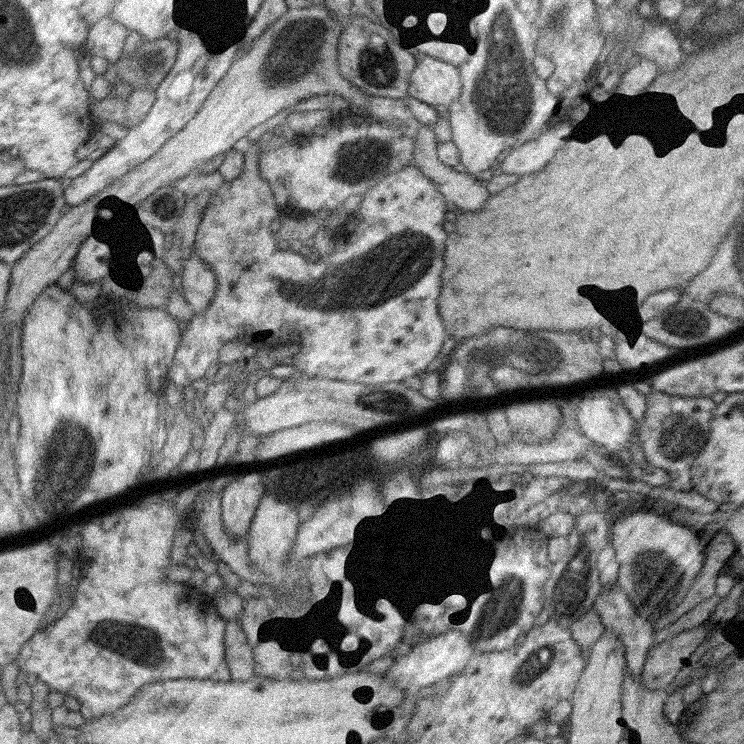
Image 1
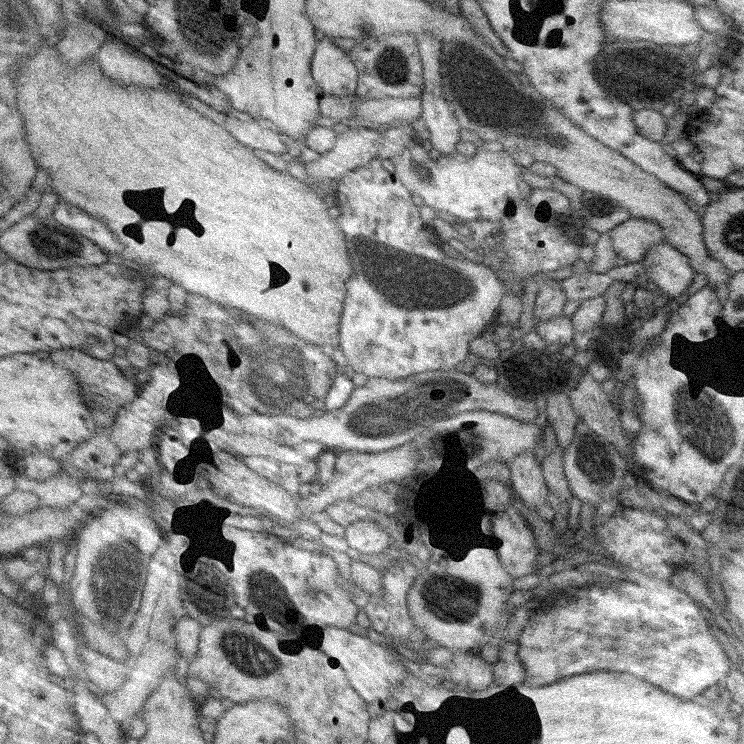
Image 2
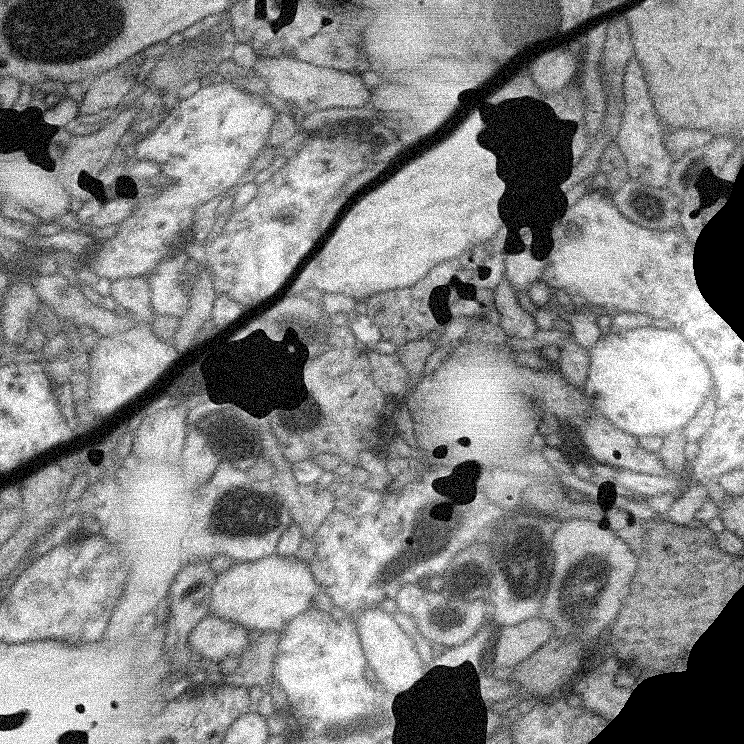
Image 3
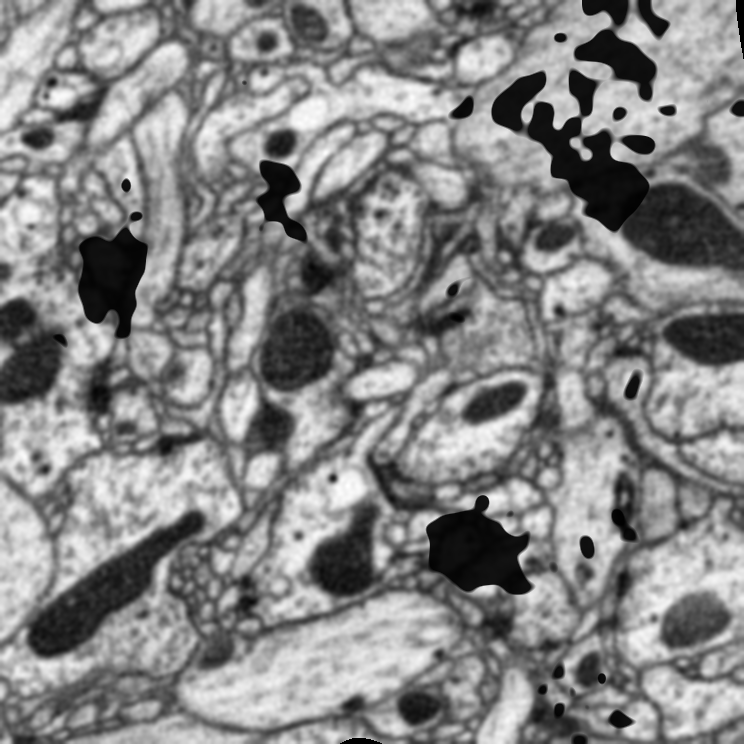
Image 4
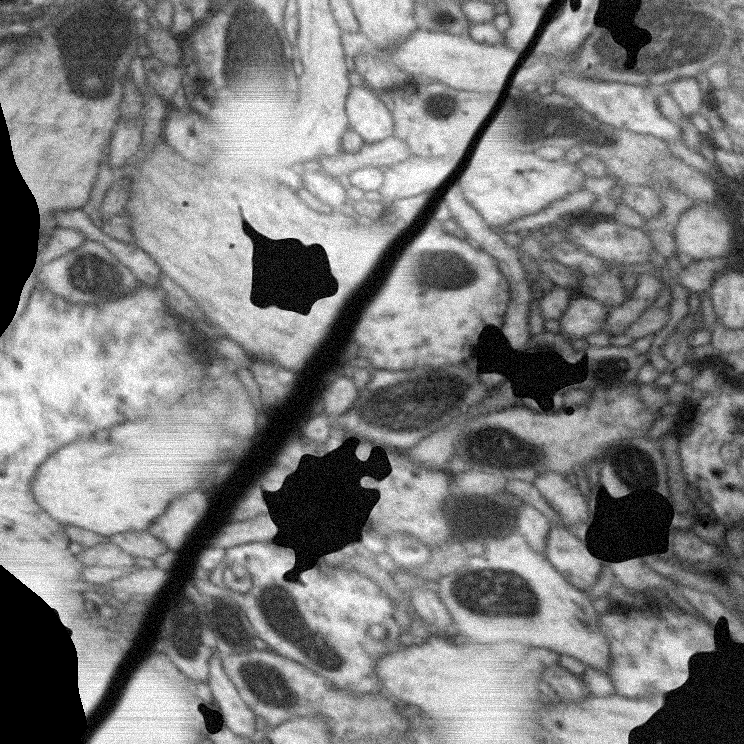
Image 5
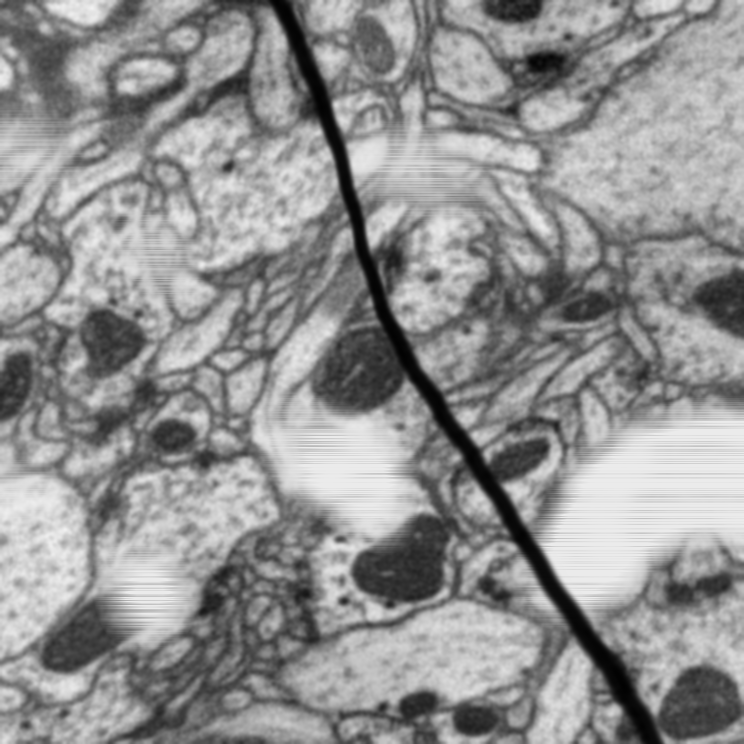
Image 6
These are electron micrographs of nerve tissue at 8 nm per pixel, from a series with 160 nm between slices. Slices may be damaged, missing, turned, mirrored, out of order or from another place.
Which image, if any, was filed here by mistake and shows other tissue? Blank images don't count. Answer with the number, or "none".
none

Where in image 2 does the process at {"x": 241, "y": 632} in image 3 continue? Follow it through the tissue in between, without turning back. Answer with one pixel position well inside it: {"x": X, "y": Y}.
{"x": 385, "y": 734}

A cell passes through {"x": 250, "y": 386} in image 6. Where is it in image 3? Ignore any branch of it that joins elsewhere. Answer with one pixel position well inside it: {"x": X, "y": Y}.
{"x": 159, "y": 438}

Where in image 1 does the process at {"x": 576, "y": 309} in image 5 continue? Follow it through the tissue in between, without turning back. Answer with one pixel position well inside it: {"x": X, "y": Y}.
{"x": 199, "y": 284}

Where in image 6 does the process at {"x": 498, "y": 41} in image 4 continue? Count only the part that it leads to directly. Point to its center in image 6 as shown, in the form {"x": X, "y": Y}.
{"x": 573, "y": 94}

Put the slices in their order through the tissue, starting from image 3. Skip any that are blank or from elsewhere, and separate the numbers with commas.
3, 5, 2, 1, 4, 6

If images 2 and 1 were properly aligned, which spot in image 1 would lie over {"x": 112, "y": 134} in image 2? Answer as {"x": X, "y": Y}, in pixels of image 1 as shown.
{"x": 644, "y": 185}

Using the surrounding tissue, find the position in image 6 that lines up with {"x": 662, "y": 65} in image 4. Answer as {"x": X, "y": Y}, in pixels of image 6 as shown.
{"x": 737, "y": 136}

